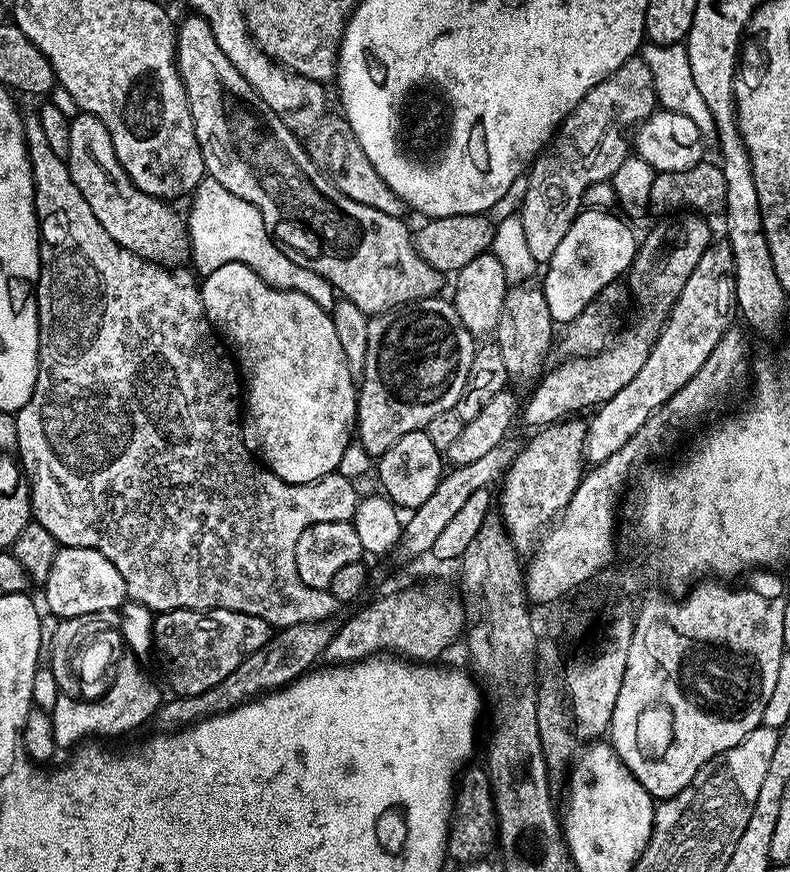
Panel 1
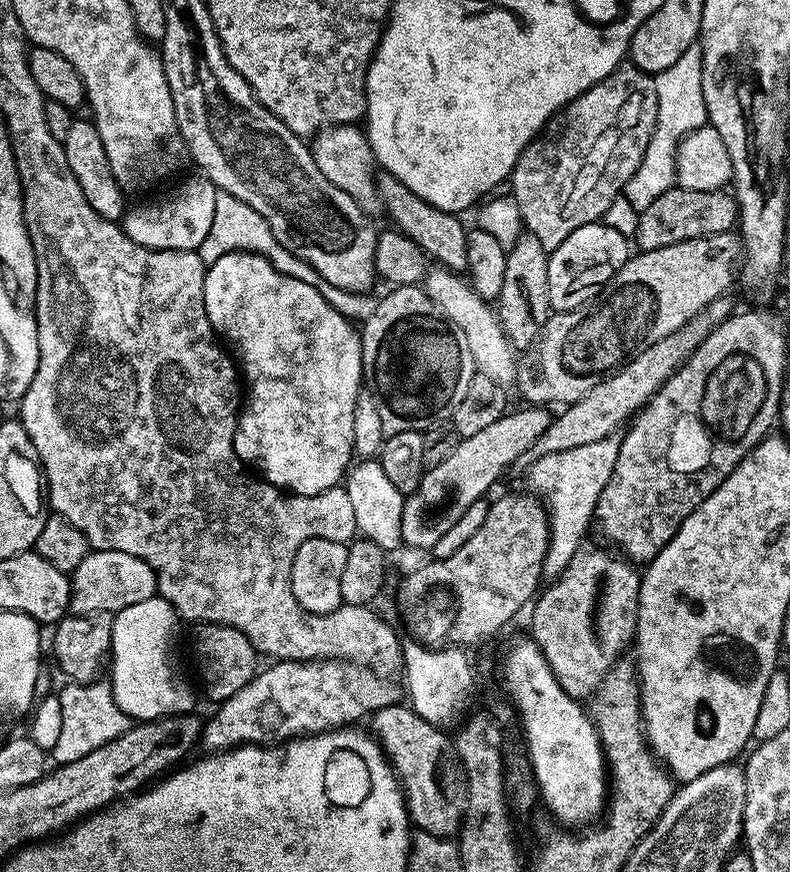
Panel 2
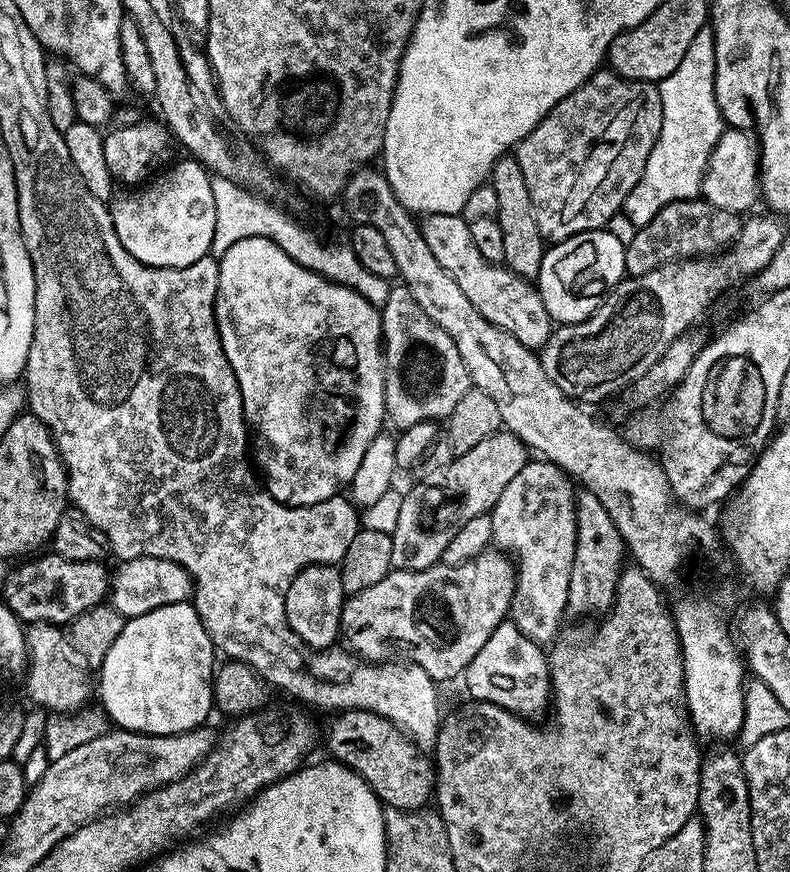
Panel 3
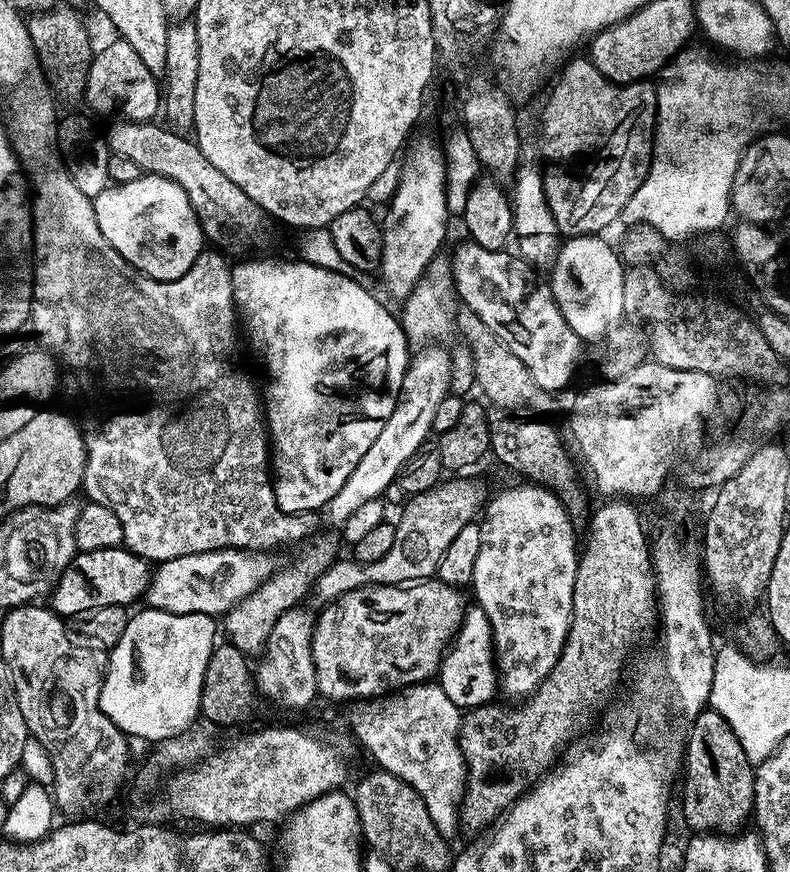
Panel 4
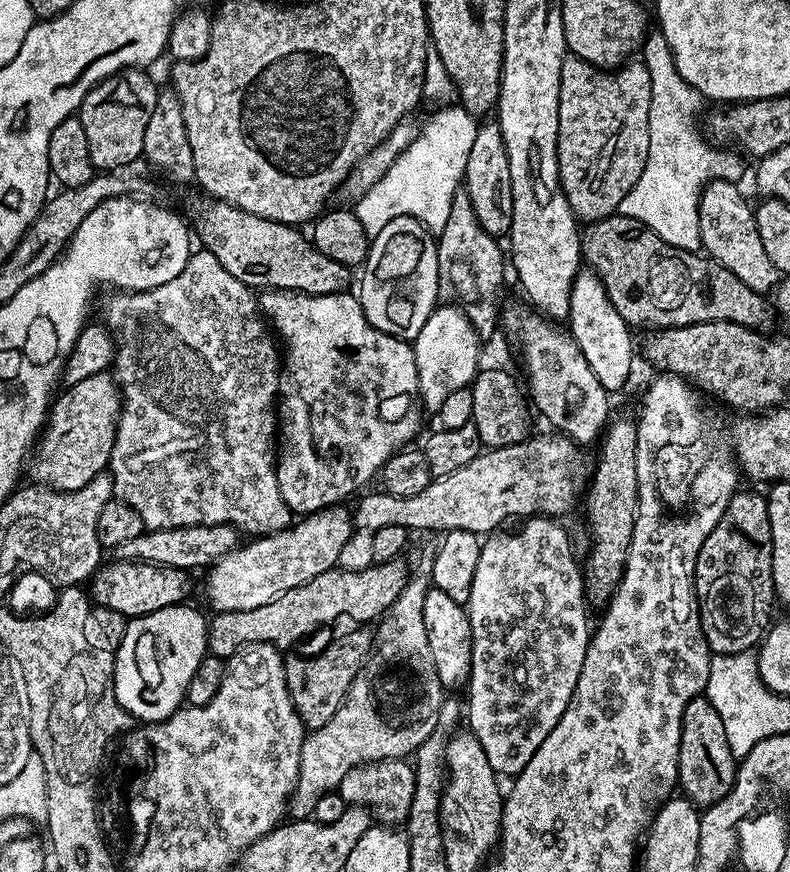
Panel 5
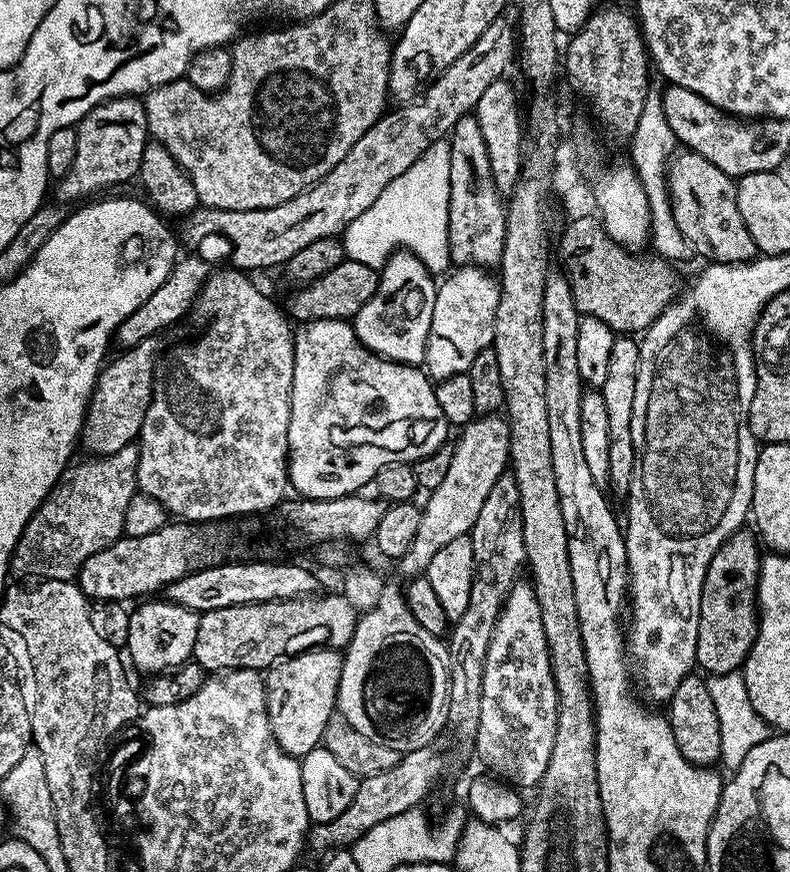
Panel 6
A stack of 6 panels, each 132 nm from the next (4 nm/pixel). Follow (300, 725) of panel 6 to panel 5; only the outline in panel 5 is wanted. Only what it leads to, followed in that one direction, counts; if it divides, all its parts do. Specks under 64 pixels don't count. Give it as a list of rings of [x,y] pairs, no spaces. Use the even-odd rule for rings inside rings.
[[[352,632],[349,636],[326,645],[317,656],[312,656],[309,660],[296,660],[293,664],[291,661],[287,665],[286,686],[305,729],[321,728],[330,722],[330,718],[334,718],[354,678],[368,659],[369,651],[370,640],[368,644],[362,633]]]

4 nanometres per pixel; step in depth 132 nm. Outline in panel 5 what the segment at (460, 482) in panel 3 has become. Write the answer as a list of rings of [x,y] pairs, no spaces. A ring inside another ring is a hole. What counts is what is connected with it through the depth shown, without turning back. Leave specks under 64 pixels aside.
[[[403,559],[373,564],[371,568],[360,572],[351,572],[337,566],[329,572],[318,574],[318,578],[310,578],[310,582],[294,590],[286,590],[278,598],[266,602],[266,606],[254,606],[254,610],[217,612],[208,625],[209,653],[227,658],[233,656],[236,649],[244,644],[272,644],[275,648],[289,650],[307,632],[312,632],[319,624],[328,624],[339,616],[375,621],[383,617],[398,594],[402,594],[409,571],[409,565]]]

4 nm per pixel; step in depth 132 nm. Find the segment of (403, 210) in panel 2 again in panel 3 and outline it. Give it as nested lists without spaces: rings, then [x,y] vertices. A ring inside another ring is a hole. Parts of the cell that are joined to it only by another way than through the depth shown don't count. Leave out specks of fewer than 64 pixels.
[[[430,214],[419,221],[422,238],[426,238],[426,246],[434,254],[434,259],[458,282],[458,290],[470,298],[470,306],[486,318],[494,326],[506,330],[522,346],[533,350],[540,350],[547,343],[548,337],[554,331],[554,321],[549,316],[546,306],[540,297],[540,289],[531,279],[517,276],[503,263],[495,264],[486,258],[474,241],[470,238],[470,226],[463,215]]]

